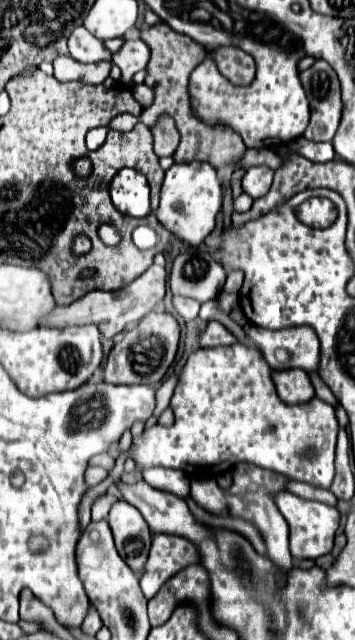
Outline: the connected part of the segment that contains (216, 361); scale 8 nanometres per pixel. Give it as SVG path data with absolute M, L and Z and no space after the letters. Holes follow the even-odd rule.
M235 342L231 346L215 346L215 348L199 348L197 352L193 352L187 360L187 364L183 366L181 374L179 374L179 384L175 388L175 394L171 398L171 408L175 412L175 424L165 428L165 426L151 426L149 430L143 430L139 436L133 438L133 444L131 444L131 458L135 460L135 466L139 472L147 470L147 468L153 468L153 466L163 466L163 468L181 468L181 470L190 470L194 467L200 471L202 468L210 467L214 464L228 461L228 471L233 470L237 460L239 462L251 462L251 464L257 464L261 468L267 468L267 470L273 470L273 472L279 472L283 476L293 476L293 480L299 480L299 482L307 482L311 486L317 486L317 488L329 488L333 478L335 478L335 466L333 466L333 460L335 460L335 442L337 442L337 418L335 418L335 410L331 404L319 400L317 396L311 398L309 402L303 402L303 404L285 404L279 396L277 396L277 390L273 386L273 380L271 376L267 374L267 362L265 358L261 358L259 350L255 346L247 346L247 344L241 344L241 342ZM307 448L315 448L315 458L313 460L305 460L301 458L301 450L307 450Z

